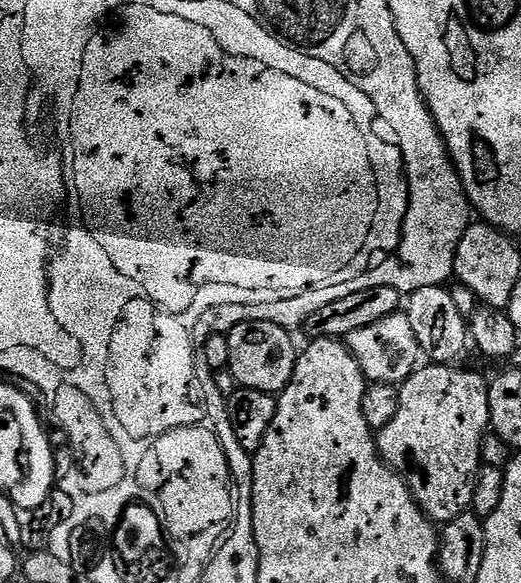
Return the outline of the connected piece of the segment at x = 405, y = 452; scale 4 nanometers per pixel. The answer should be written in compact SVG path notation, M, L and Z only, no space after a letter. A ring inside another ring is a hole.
M422 365L400 387L400 410L392 425L377 432L378 453L410 487L415 501L435 524L445 525L467 514L474 506L478 472L482 470L482 443L490 426L490 383L478 371L465 371L462 365Z

